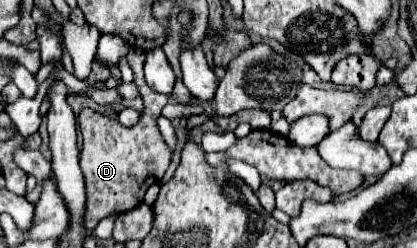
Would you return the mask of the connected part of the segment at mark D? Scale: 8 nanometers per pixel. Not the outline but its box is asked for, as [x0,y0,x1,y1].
[77,49,171,229]

